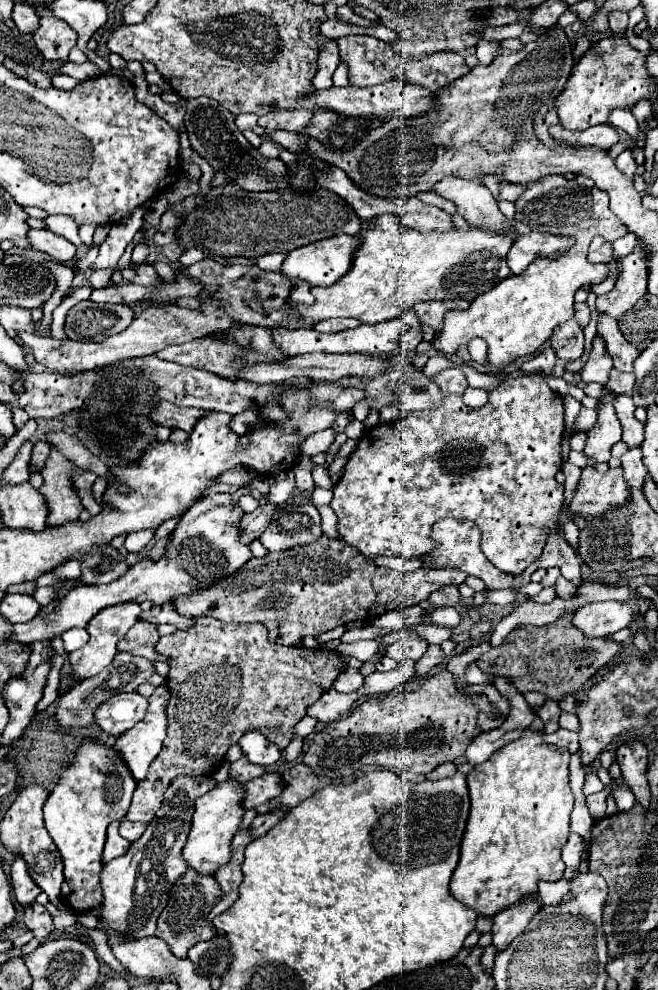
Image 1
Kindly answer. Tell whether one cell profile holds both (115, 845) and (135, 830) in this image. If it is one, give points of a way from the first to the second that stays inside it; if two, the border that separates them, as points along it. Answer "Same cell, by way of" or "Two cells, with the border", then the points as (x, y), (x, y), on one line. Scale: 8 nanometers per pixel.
Two cells, with the border (121, 821), (119, 833), (126, 840), (129, 840), (131, 843)

